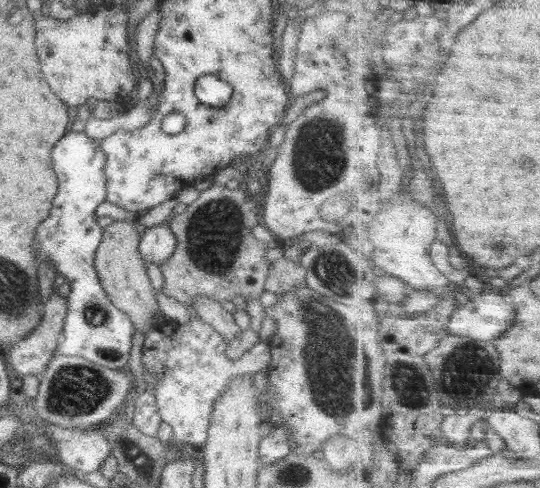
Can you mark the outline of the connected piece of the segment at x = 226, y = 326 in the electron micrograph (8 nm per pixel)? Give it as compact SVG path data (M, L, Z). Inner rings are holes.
M206 295L195 297L191 312L204 323L211 325L228 344L237 338L238 332L241 332L241 329L234 322L233 315L223 308L221 303L206 297Z

